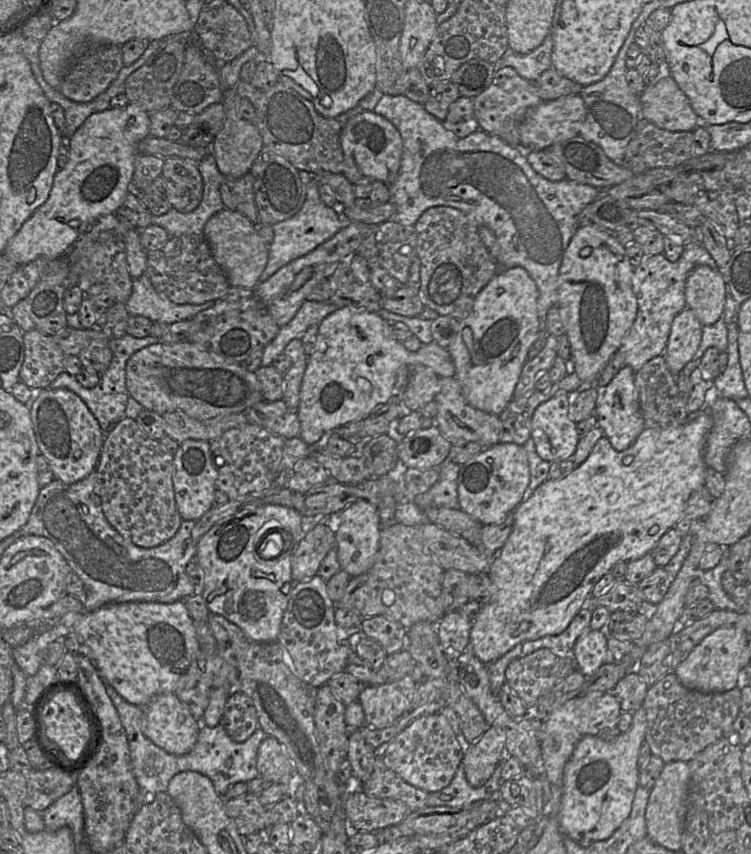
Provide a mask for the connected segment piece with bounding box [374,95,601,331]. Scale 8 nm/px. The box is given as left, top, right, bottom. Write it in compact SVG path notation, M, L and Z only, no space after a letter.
M384 95L374 112L391 122L403 141L400 169L396 178L388 185L388 202L395 207L389 221L414 226L426 210L447 206L463 212L478 228L486 226L491 229L495 234L496 243L489 254L498 264L507 268L522 267L528 272L539 291L539 331L546 330L547 312L557 305L558 301L558 276L564 252L580 227L580 213L601 195L601 190L567 178L561 181L544 178L528 163L526 152L485 131L478 130L465 138L459 138L444 128L443 123L428 113L423 105L405 95Z

